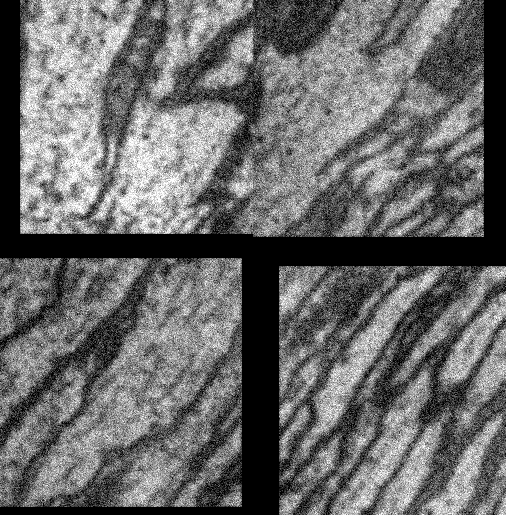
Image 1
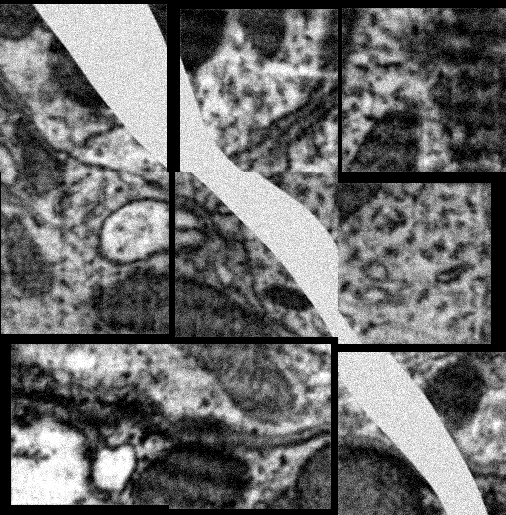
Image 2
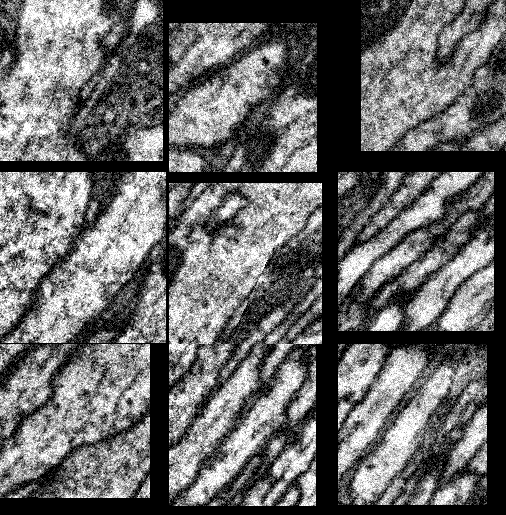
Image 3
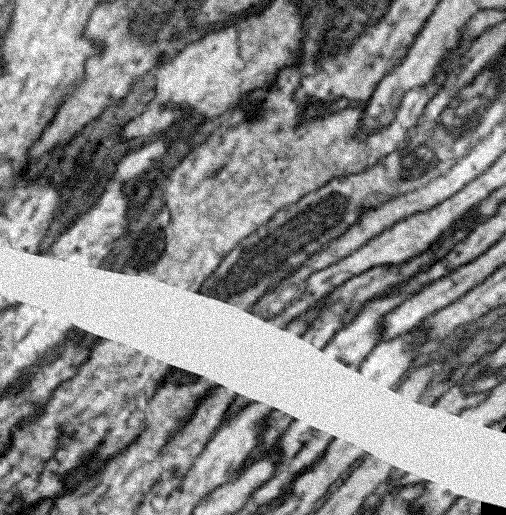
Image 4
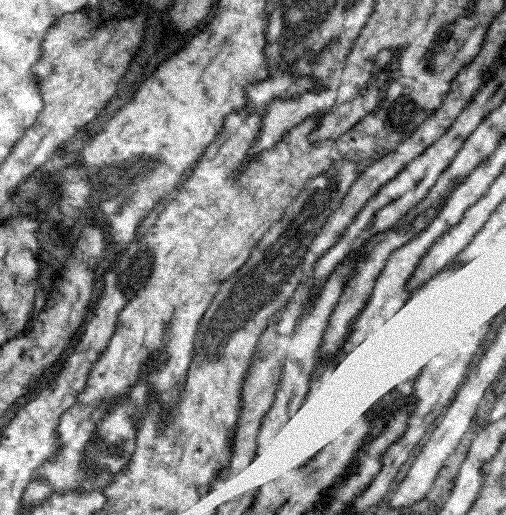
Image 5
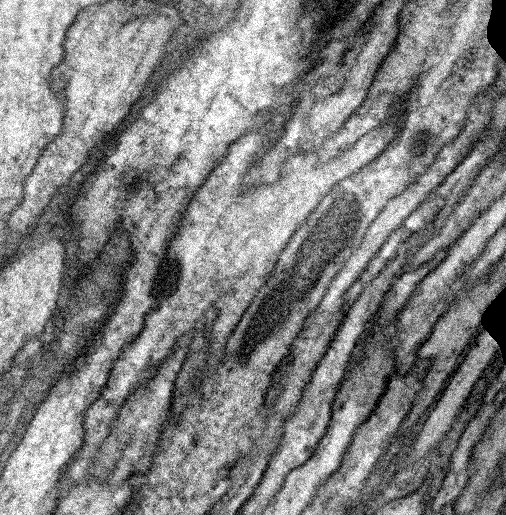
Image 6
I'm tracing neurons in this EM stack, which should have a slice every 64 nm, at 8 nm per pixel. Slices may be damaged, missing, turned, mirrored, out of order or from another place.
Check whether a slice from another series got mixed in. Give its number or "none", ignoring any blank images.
2

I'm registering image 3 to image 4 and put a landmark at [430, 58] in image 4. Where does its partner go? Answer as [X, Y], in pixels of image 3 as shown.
[486, 6]

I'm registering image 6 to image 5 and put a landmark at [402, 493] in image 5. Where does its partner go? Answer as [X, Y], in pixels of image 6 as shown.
[396, 484]

